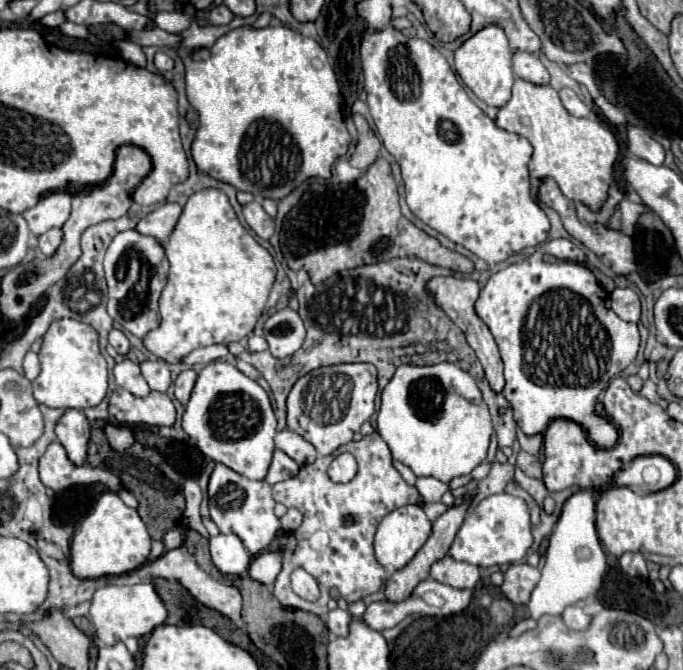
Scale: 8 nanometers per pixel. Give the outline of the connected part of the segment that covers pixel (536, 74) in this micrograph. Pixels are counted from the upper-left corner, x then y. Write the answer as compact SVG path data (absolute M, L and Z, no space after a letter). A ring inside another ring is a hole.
M514 53L514 73L516 77L530 81L534 85L550 83L550 73L546 71L546 67L536 55L530 55L530 53Z

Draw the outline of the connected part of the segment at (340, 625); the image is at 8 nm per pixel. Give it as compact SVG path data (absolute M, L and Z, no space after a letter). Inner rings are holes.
M334 609L326 617L326 627L334 637L346 637L348 635L348 625L352 621L352 615L342 609Z

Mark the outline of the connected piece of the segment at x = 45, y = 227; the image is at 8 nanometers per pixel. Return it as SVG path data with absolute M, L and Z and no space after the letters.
M54 191L44 195L32 209L24 211L24 219L34 235L42 235L54 227L62 227L71 213L72 195L66 191Z

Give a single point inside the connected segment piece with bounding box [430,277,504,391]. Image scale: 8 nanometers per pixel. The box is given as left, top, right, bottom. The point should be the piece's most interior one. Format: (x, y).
(457, 296)

